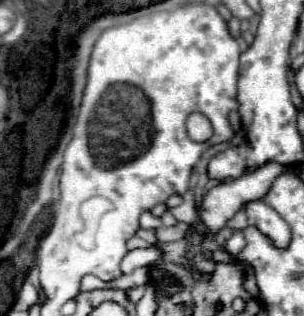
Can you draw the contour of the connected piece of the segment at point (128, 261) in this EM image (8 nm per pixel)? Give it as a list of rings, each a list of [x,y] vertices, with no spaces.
[[[150,245],[150,247],[146,247],[146,249],[128,251],[126,257],[122,259],[122,271],[128,275],[128,273],[132,273],[132,271],[138,269],[138,267],[148,267],[148,265],[152,265],[154,261],[162,259],[162,255],[164,255],[164,251],[162,251],[160,247],[156,247],[156,245]]]

